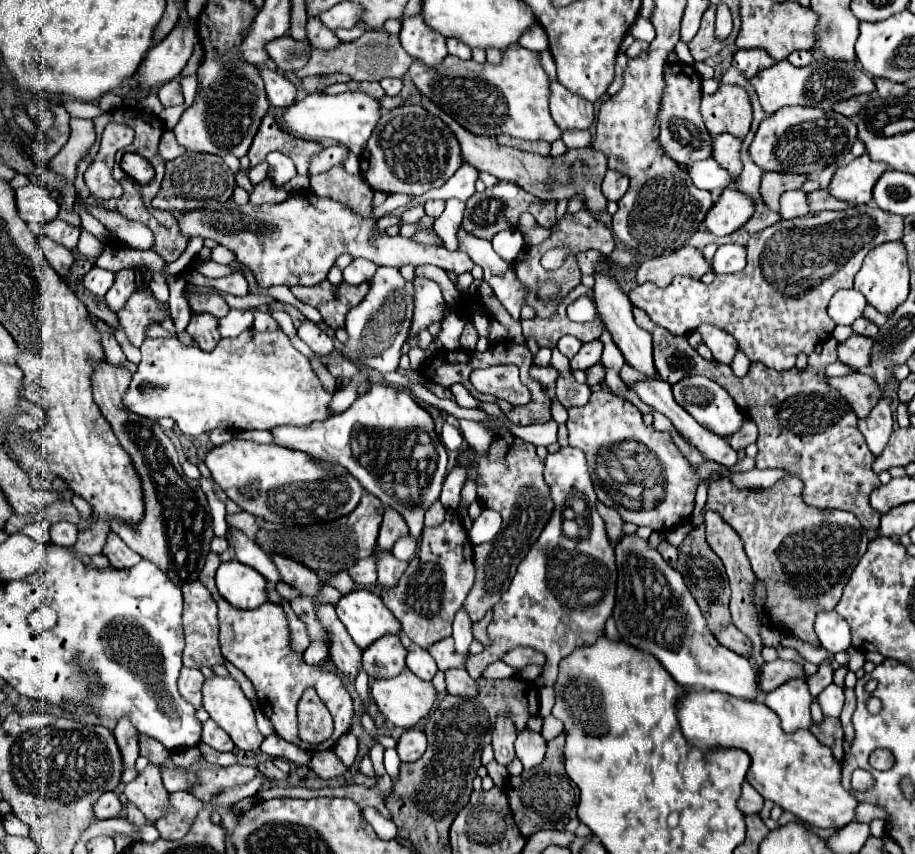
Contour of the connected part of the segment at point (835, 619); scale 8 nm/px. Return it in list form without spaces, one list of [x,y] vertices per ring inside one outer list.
[[[836,610],[818,612],[814,628],[822,648],[826,648],[830,654],[850,648],[850,626],[842,616],[838,616]]]

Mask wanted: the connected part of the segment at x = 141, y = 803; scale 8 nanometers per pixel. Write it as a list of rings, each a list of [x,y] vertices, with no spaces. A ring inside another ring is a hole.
[[[148,764],[142,774],[124,786],[124,798],[136,804],[148,822],[156,822],[170,812],[168,796],[170,794],[162,786],[160,768],[154,764]]]

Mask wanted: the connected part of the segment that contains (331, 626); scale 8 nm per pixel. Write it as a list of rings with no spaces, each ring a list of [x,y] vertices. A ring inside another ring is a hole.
[[[318,604],[316,614],[318,614],[320,622],[324,624],[324,628],[328,630],[328,634],[330,634],[330,658],[332,658],[334,666],[338,668],[338,672],[342,676],[346,676],[350,682],[354,682],[358,672],[360,672],[362,650],[348,636],[346,628],[342,626],[342,622],[336,616],[334,606]]]

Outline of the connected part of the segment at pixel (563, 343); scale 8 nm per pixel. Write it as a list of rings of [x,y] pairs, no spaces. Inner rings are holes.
[[[562,336],[562,338],[558,340],[558,348],[560,348],[560,352],[562,352],[566,358],[572,358],[572,356],[580,350],[580,346],[582,346],[582,342],[580,342],[578,338],[574,338],[574,336]]]

